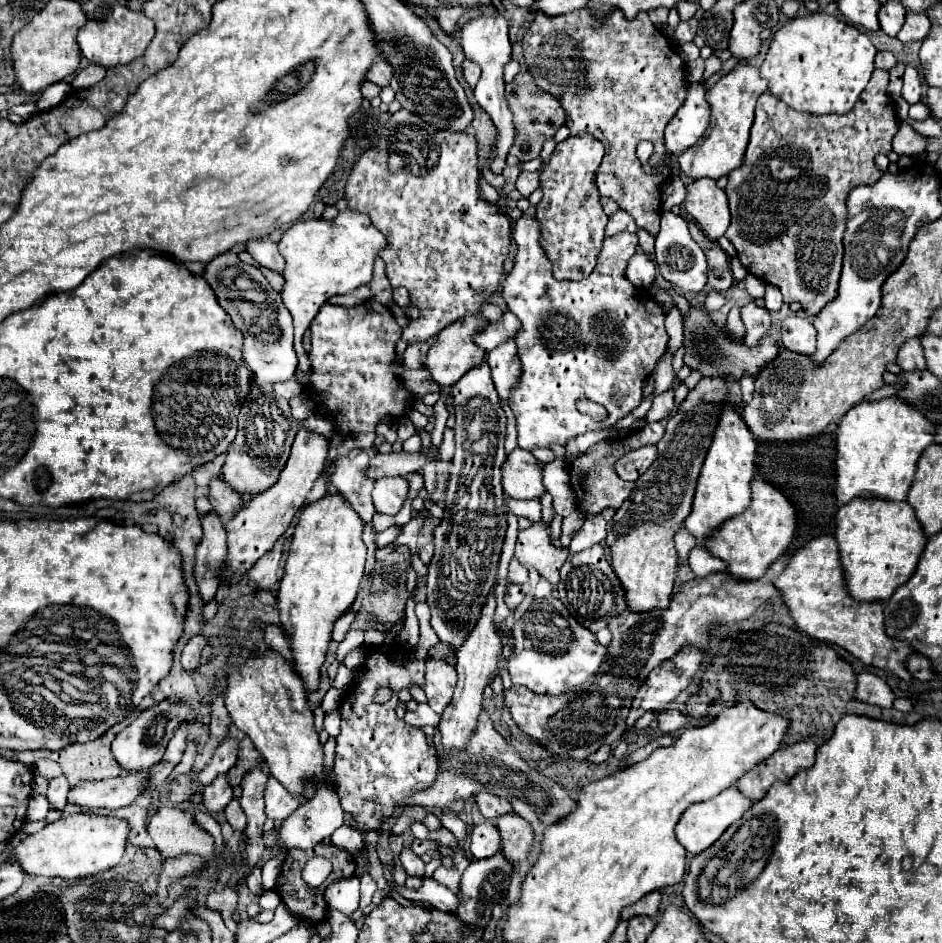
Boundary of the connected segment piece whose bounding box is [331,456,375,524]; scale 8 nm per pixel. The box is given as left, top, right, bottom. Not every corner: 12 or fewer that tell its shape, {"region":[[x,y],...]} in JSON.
{"region":[[347,456],[331,476],[331,490],[367,524],[375,516],[373,482]]}

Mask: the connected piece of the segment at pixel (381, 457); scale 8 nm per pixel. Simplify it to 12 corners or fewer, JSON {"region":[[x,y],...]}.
{"region":[[409,452],[375,454],[365,476],[379,480],[385,476],[407,478],[423,468],[431,454]]}

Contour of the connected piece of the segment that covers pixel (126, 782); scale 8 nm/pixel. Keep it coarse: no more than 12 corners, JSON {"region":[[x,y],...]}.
{"region":[[145,774],[87,780],[67,802],[87,810],[117,810],[145,790]]}

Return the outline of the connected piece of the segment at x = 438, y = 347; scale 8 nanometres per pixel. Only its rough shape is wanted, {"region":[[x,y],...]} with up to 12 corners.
{"region":[[463,316],[437,334],[423,360],[433,382],[453,386],[485,360],[473,342],[487,320]]}

